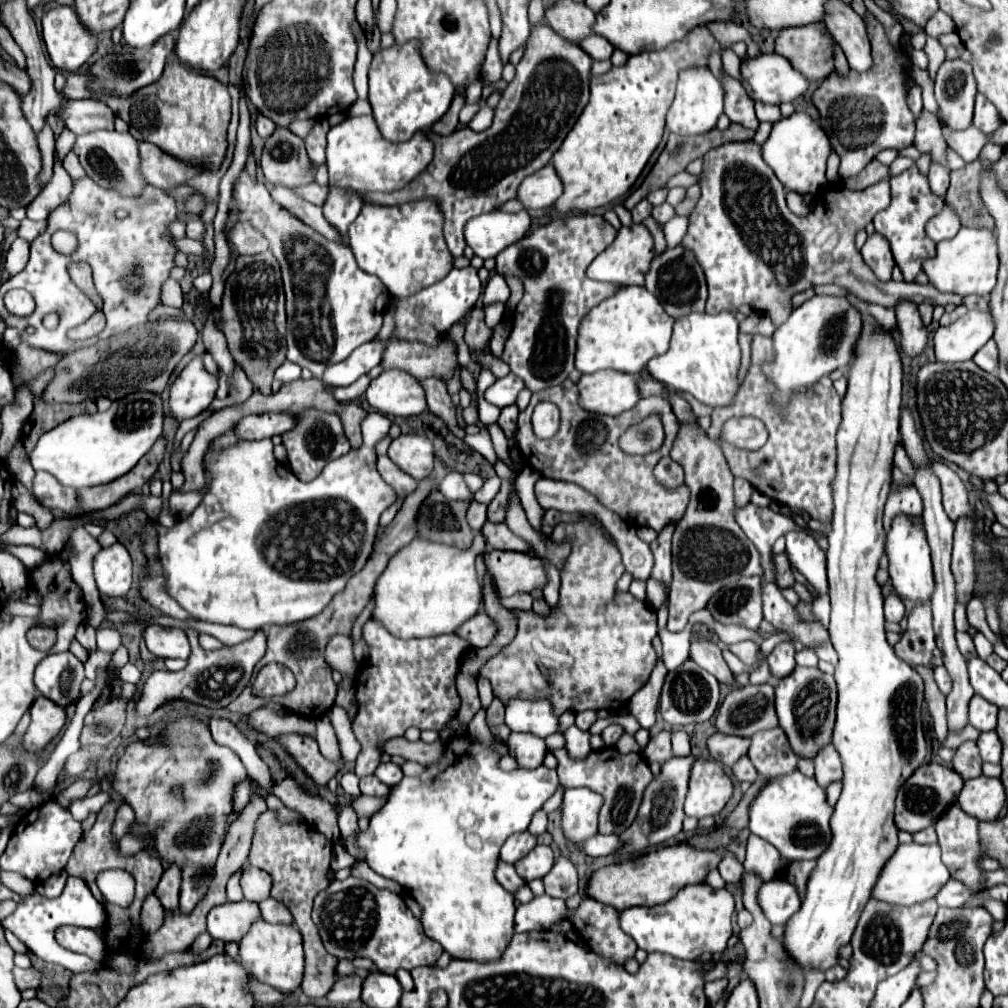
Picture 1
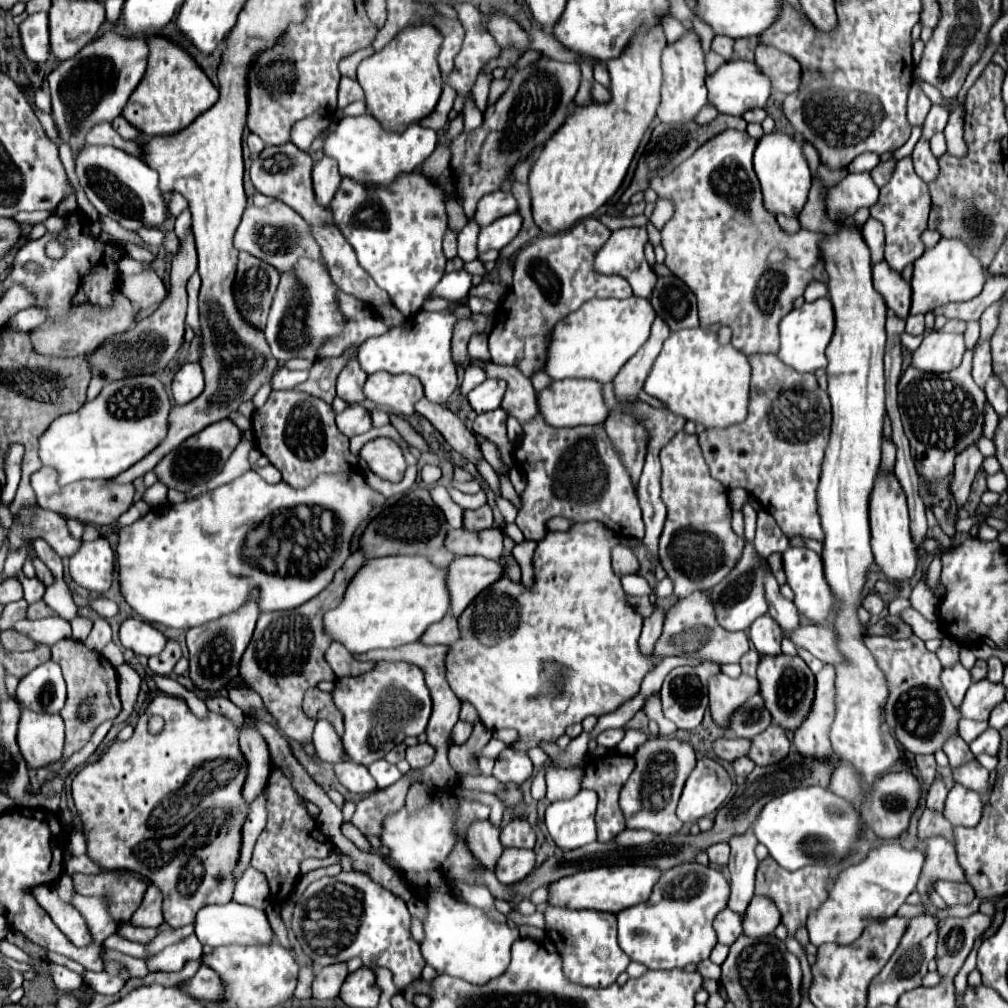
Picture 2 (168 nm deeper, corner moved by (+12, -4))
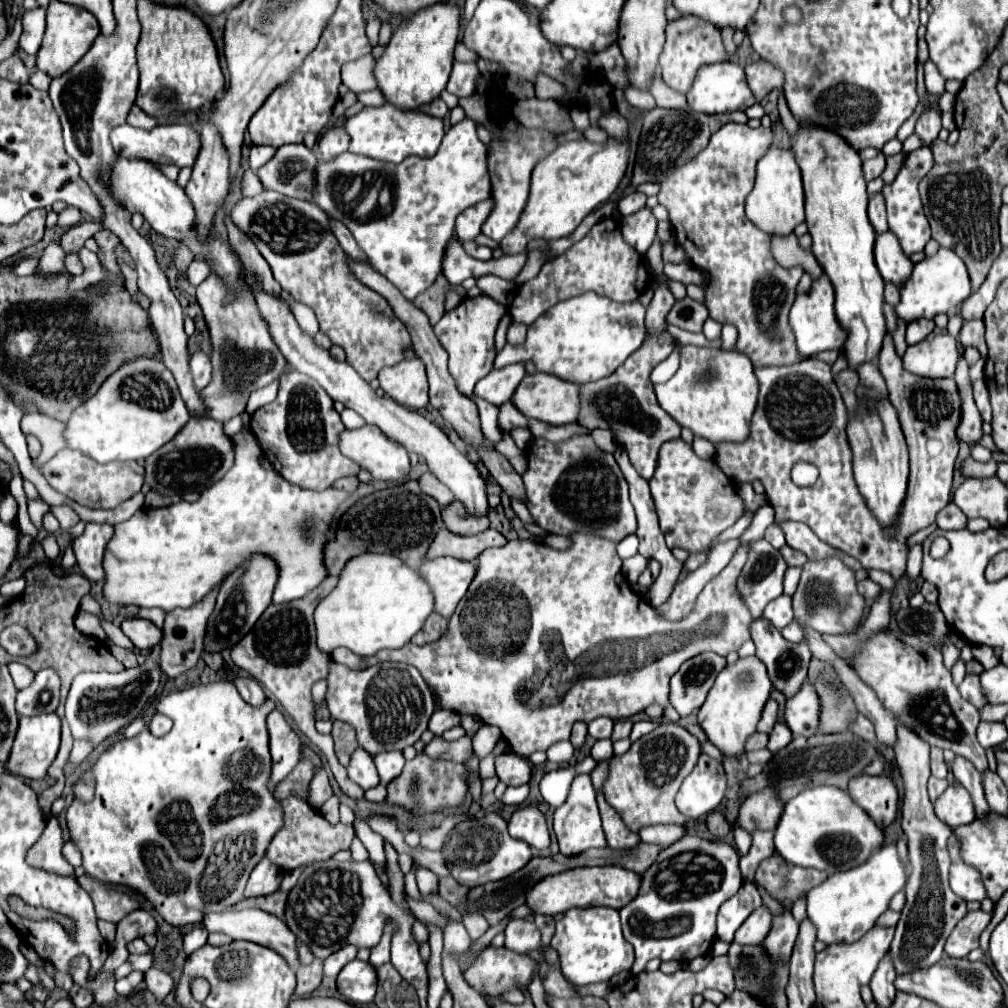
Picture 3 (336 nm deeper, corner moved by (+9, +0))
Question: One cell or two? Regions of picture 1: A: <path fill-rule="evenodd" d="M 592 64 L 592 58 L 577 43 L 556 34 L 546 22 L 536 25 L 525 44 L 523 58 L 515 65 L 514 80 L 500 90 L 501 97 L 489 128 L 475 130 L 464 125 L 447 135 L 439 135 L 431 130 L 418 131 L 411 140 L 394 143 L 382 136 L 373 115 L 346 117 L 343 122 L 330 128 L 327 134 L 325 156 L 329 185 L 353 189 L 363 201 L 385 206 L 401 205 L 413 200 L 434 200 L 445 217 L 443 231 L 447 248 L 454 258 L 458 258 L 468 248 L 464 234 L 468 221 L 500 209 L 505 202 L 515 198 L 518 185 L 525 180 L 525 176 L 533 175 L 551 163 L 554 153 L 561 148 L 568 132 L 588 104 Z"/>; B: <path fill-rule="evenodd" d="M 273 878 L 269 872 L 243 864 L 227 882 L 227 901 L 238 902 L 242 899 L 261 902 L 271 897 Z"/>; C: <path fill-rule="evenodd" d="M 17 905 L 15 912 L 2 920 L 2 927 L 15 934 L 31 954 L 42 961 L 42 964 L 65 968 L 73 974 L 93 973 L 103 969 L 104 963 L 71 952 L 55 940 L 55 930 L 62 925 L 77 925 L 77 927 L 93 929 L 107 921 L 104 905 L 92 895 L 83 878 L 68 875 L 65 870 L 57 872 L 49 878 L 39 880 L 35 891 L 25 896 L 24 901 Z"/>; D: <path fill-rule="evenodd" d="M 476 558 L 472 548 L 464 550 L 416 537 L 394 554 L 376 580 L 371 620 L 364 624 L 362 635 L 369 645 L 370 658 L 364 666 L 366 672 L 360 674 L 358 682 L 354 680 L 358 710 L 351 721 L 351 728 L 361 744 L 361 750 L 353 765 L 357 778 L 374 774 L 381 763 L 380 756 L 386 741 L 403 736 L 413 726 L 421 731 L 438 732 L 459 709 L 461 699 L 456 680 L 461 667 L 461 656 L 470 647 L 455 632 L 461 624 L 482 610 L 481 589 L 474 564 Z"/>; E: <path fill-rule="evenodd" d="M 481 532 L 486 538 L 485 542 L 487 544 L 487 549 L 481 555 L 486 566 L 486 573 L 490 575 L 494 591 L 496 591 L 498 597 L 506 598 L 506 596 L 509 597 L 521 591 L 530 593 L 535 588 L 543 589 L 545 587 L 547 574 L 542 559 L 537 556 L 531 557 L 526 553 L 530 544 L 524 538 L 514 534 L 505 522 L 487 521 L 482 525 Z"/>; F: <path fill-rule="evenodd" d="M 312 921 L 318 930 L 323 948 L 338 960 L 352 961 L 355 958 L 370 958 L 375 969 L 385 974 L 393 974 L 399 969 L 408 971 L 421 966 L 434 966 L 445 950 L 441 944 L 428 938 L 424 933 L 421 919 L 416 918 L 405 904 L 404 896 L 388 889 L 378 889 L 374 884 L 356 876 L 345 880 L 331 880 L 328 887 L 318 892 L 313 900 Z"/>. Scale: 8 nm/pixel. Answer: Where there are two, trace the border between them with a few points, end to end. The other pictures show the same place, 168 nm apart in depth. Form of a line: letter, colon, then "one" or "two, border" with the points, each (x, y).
A: two, border (426, 132), (433, 144), (433, 153), (431, 160), (417, 175), (396, 190), (360, 194)
B: two, border (248, 864), (241, 872), (239, 880), (243, 898)
C: two, border (68, 875), (62, 891), (55, 897), (49, 898), (33, 892)
D: two, border (371, 619), (374, 619), (392, 635), (401, 639), (454, 633)
E: two, border (487, 548), (522, 551), (525, 553)
F: one

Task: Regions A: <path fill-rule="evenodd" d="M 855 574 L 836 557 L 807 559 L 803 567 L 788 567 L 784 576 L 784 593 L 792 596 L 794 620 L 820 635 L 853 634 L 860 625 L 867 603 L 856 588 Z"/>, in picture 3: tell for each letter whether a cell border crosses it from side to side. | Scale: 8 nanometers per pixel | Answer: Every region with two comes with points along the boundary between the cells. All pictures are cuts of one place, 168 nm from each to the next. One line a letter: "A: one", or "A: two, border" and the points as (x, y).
A: two, border (802, 567), (799, 581), (792, 595)

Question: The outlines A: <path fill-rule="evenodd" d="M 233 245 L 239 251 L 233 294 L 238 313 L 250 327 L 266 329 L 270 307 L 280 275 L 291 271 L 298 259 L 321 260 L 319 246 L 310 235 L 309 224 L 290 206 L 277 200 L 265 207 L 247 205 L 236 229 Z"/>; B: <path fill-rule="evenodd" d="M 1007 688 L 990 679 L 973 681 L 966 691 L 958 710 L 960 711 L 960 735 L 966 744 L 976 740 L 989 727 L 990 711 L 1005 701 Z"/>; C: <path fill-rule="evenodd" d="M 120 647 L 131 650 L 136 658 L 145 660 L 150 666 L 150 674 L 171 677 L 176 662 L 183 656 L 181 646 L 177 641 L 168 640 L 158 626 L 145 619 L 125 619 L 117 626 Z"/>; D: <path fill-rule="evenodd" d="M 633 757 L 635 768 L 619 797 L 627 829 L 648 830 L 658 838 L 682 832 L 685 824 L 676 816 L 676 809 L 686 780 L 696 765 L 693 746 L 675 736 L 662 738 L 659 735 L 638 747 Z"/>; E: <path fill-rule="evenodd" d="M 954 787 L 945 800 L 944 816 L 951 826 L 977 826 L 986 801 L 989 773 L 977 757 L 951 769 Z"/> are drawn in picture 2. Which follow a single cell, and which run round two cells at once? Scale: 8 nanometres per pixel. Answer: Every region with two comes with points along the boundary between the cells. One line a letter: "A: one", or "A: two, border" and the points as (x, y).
A: two, border (239, 251), (249, 252), (264, 262), (269, 263), (281, 273)
B: two, border (961, 719), (969, 718), (976, 721), (988, 721)
C: two, border (168, 640), (160, 652), (156, 655), (151, 655), (145, 660)
D: one
E: two, border (956, 783), (961, 783), (965, 787), (974, 789), (985, 797)

